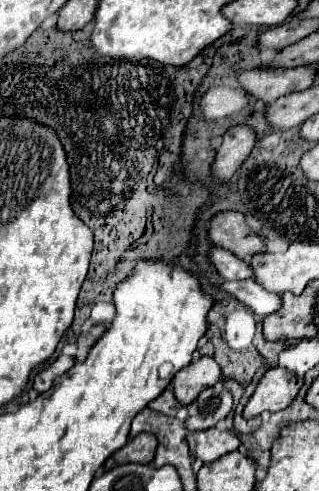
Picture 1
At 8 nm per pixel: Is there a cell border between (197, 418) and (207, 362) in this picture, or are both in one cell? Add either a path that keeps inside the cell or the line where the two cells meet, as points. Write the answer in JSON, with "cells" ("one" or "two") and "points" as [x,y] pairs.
{"cells":"two","points":[[187,406],[190,405],[190,403],[193,403],[199,397],[199,394],[204,389],[212,387],[212,385],[221,382]]}

